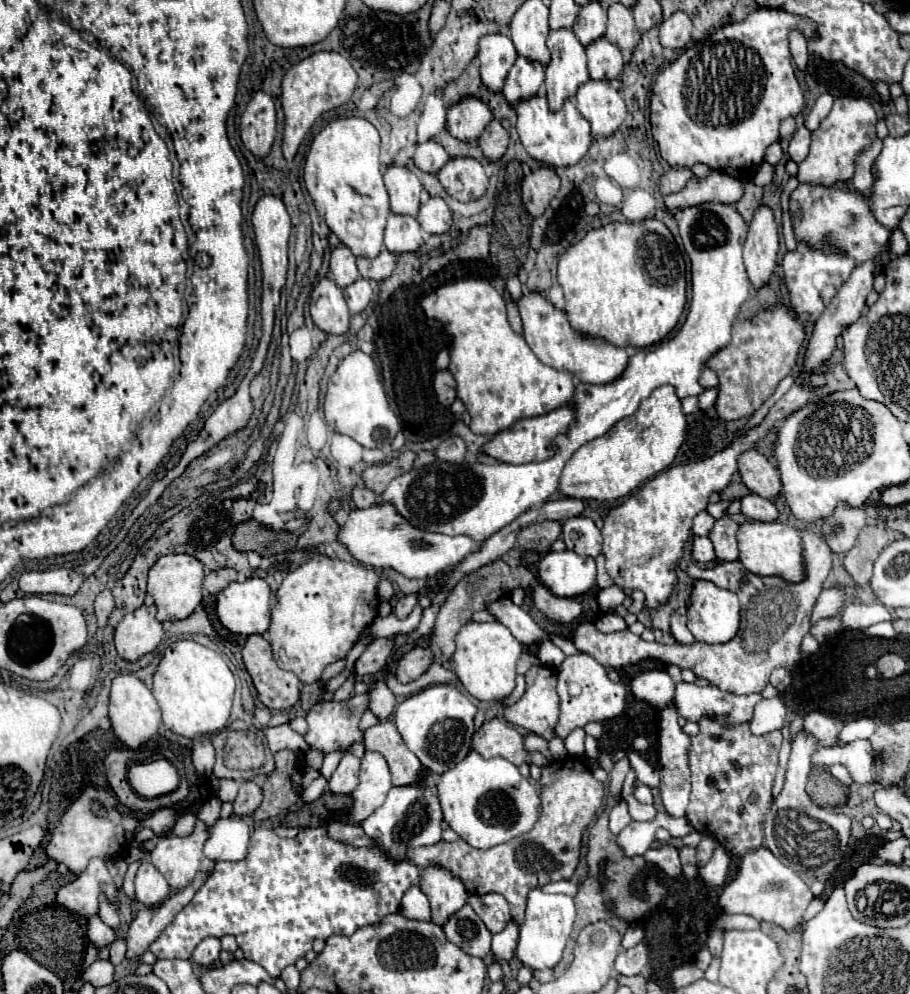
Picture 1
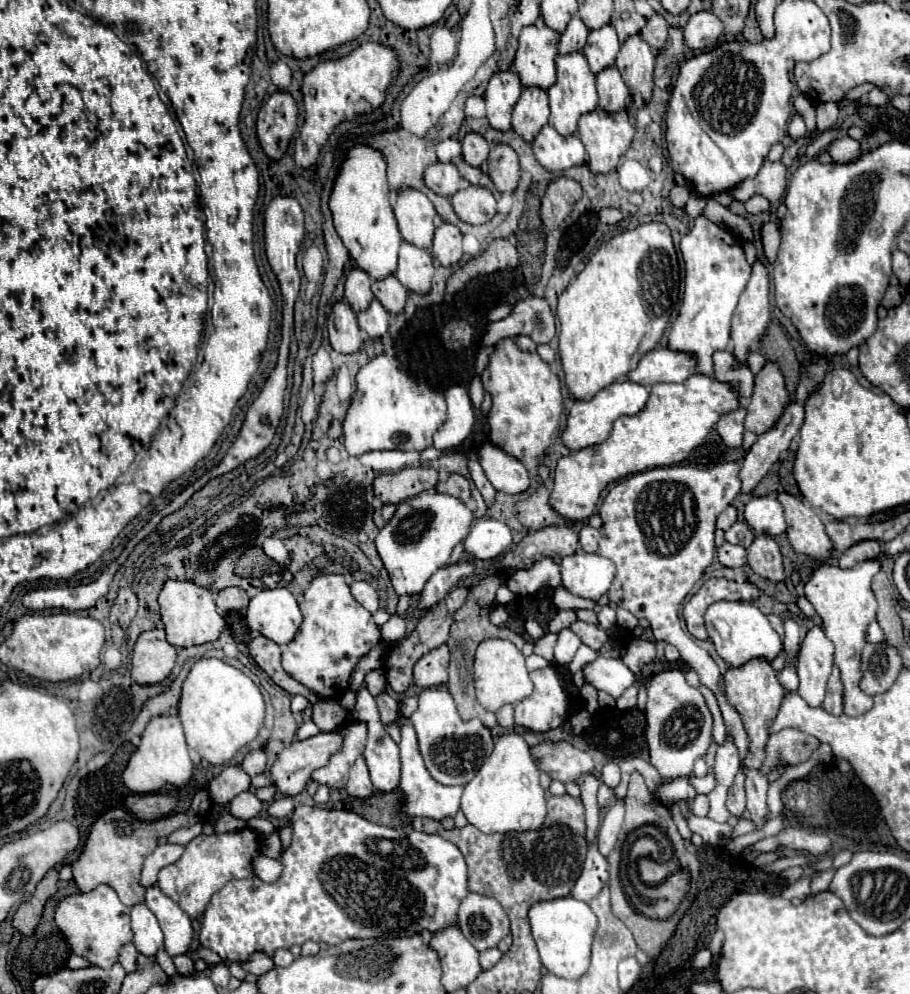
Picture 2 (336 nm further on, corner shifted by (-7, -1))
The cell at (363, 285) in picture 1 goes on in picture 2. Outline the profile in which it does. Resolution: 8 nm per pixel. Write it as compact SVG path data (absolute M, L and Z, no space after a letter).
M373 299L365 311L359 311L357 317L359 317L359 327L373 339L385 335L391 319L391 315L385 311L385 307L377 299Z

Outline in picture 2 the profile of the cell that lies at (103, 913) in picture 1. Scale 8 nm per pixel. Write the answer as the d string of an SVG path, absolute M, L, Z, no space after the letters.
M127 943L121 947L119 951L119 963L123 965L125 971L133 971L135 969L135 957L137 957L137 949L133 943Z

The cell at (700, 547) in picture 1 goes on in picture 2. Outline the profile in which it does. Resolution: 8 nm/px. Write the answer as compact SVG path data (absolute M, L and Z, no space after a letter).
M727 541L717 549L717 559L719 559L719 563L723 563L725 567L743 567L743 565L747 565L745 555L747 555L747 551L745 551L743 547L731 545L731 543L727 543Z

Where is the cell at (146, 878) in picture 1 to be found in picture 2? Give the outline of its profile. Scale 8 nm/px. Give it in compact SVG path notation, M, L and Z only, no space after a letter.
M157 885L147 887L145 905L153 911L165 933L165 951L171 957L185 953L193 939L193 927L189 915L173 899L163 895Z

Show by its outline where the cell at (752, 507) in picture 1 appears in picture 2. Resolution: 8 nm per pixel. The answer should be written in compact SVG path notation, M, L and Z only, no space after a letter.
M777 493L765 495L763 497L751 497L749 503L745 505L745 521L753 527L755 533L759 535L781 535L785 533L785 517L781 503L777 501Z

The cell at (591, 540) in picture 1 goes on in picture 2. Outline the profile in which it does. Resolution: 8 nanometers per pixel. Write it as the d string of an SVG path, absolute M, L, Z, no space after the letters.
M583 525L579 531L579 543L585 553L595 553L597 551L597 531L589 525Z

